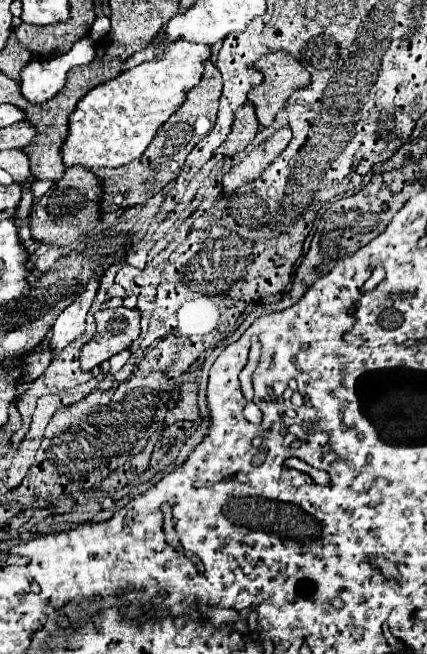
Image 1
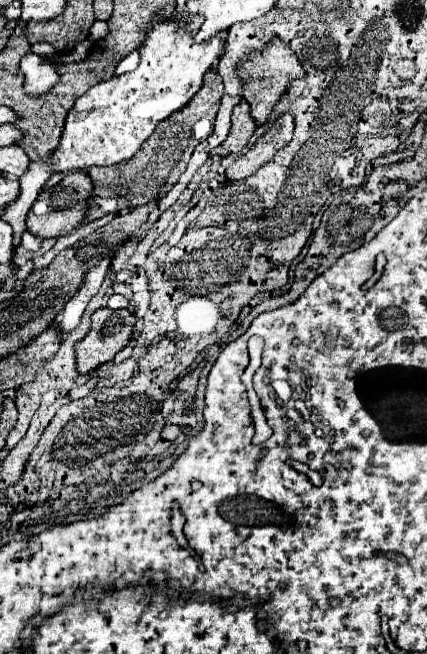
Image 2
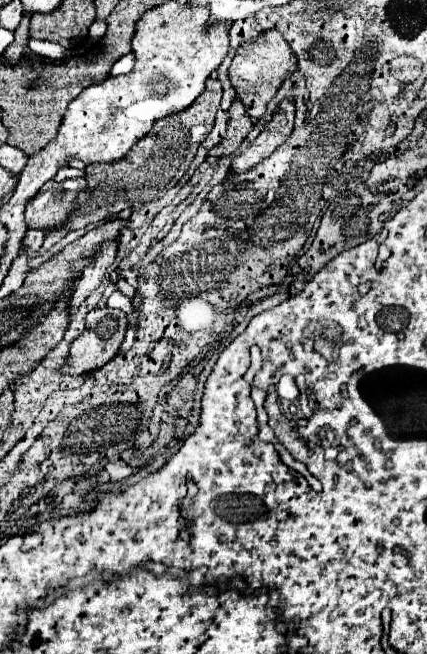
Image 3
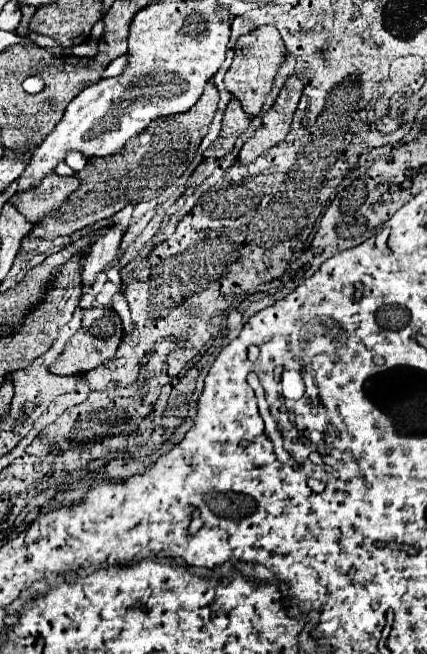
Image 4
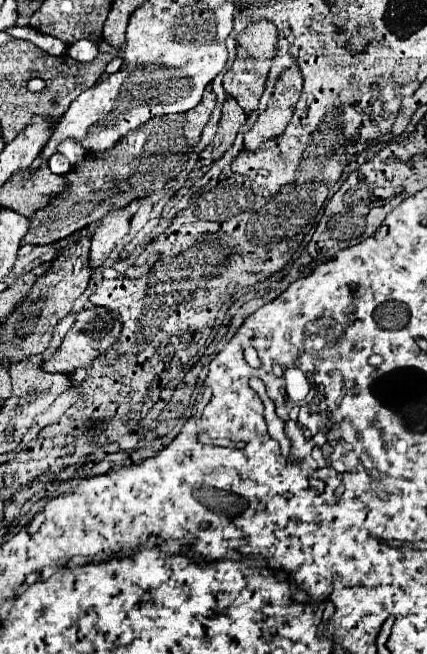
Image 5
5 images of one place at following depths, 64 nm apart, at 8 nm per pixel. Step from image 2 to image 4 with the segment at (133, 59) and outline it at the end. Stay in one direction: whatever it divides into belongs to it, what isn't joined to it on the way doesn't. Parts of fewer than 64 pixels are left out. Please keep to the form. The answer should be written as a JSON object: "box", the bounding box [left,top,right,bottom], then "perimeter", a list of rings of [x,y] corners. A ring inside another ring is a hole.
{"box":[102,55,127,79],"perimeter":[[[122,55],[113,60],[102,74],[102,79],[121,74],[127,67],[127,55]]]}

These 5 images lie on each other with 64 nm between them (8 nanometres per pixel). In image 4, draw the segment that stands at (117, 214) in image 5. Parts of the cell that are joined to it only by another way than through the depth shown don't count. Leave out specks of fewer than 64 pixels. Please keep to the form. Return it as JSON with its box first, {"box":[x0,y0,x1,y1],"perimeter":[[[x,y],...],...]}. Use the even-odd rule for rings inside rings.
{"box":[82,224,122,292],"perimeter":[[[112,224],[110,230],[102,236],[102,240],[98,240],[86,260],[84,260],[84,268],[82,268],[82,290],[86,292],[98,278],[98,274],[116,258],[116,250],[120,246],[122,240],[122,228],[120,224]]]}

